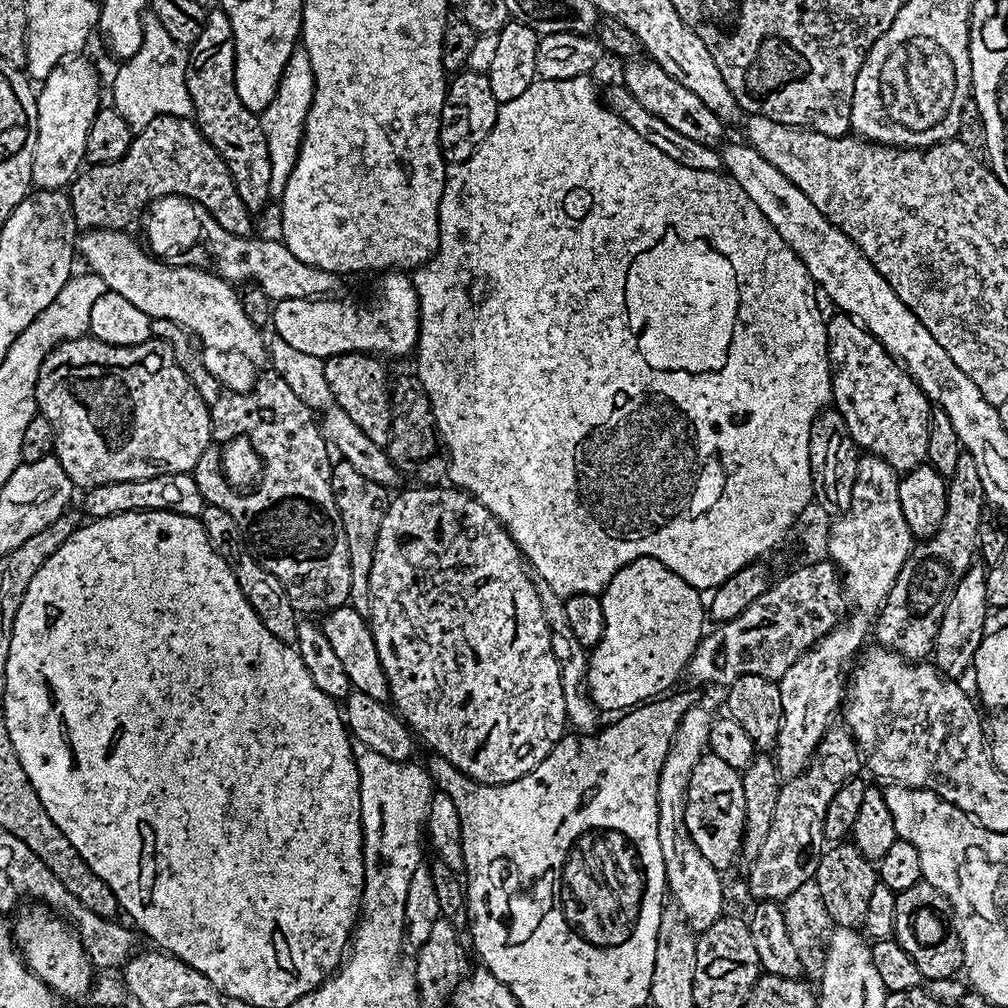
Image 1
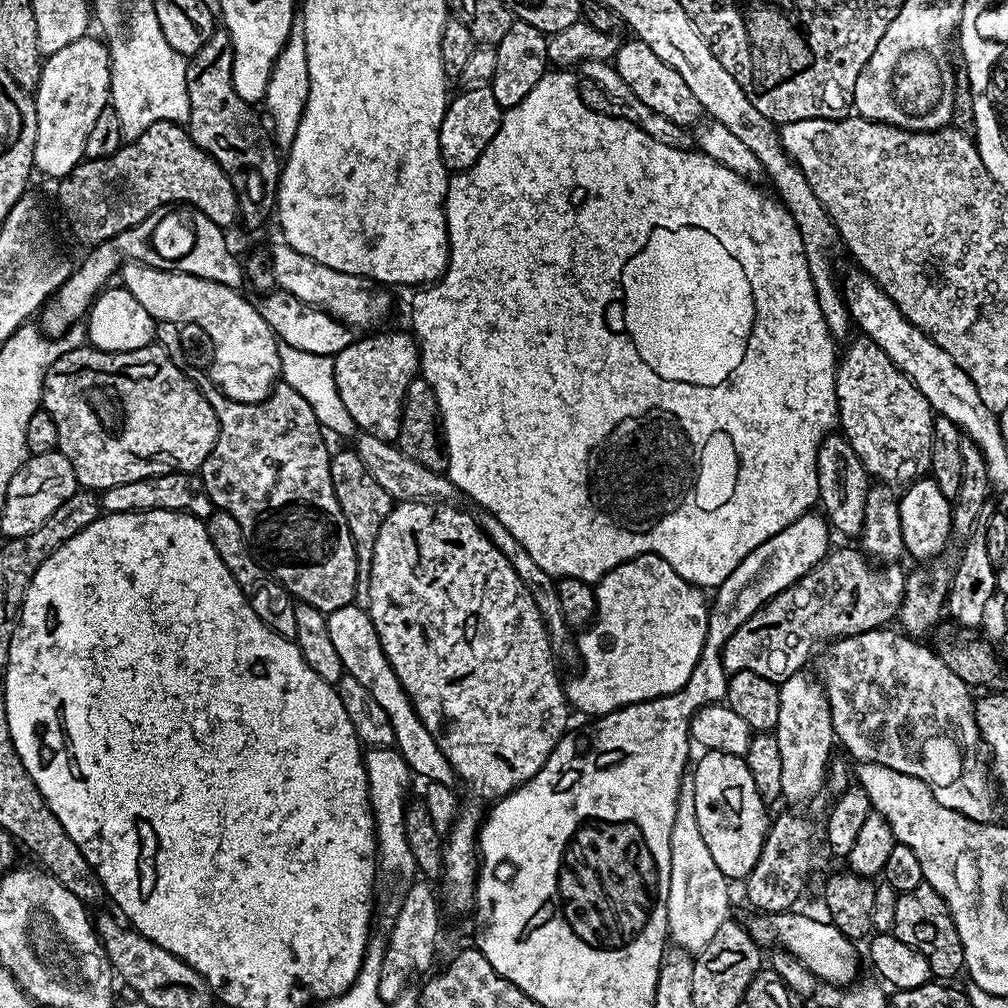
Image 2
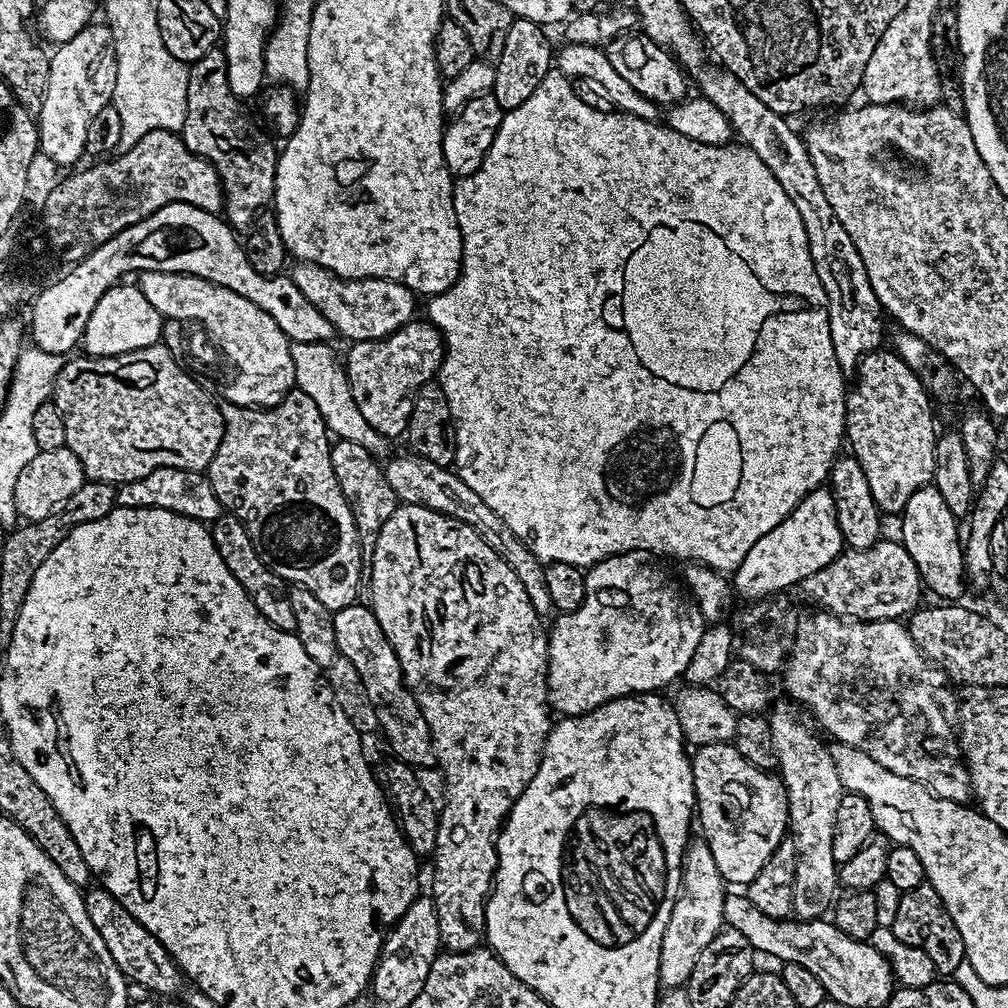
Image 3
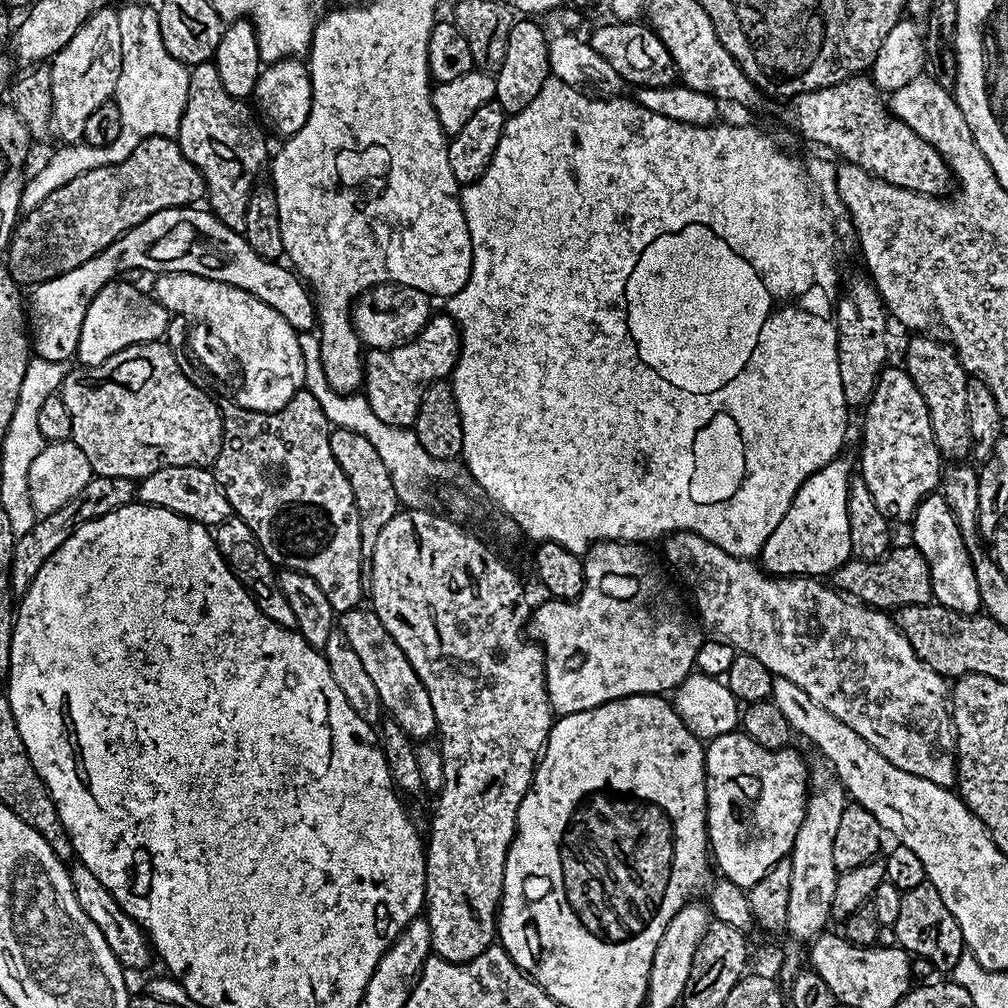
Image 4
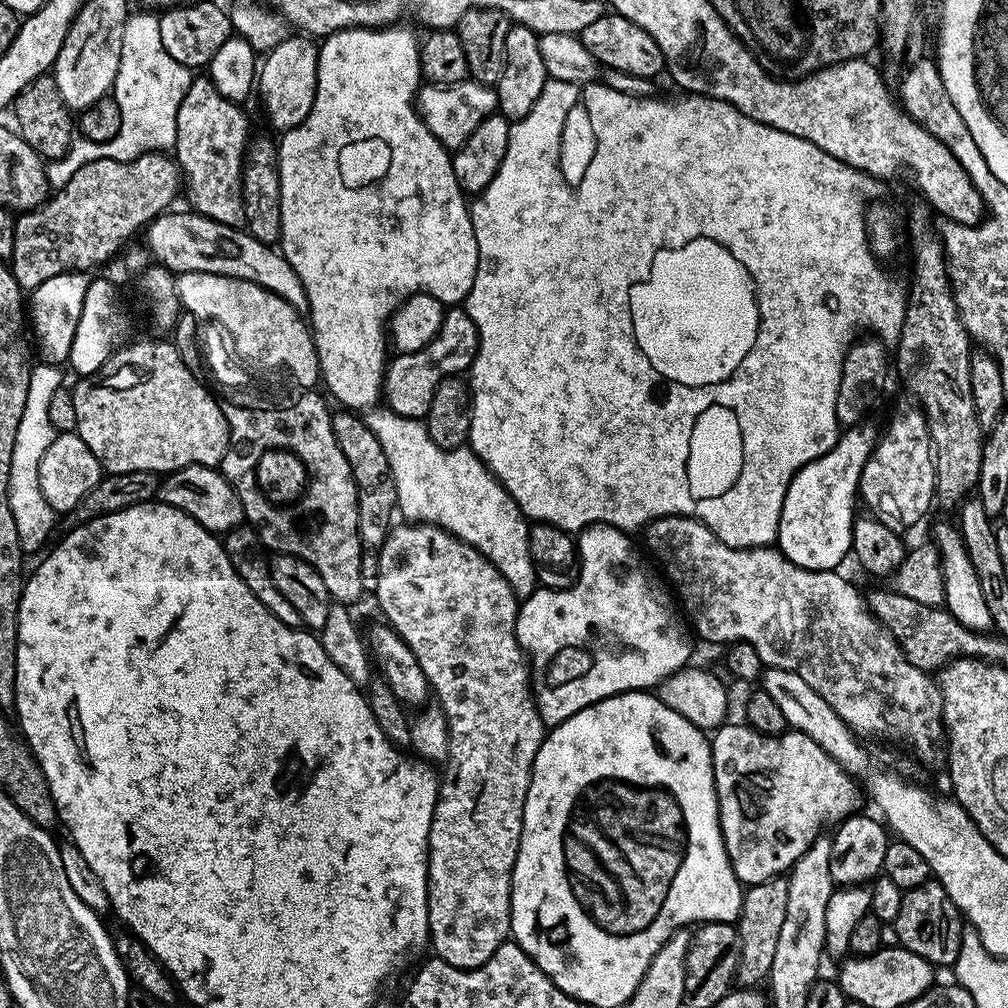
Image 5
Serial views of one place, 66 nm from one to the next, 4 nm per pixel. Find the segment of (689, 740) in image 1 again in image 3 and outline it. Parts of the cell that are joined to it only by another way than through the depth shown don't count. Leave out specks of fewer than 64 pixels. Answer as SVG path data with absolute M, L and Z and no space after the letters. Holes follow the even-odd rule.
M696 838L684 849L684 867L682 869L682 887L680 895L670 910L670 922L660 943L660 986L661 989L679 988L687 985L688 976L698 962L698 954L725 927L724 897L726 882L710 854L710 846L703 838ZM725 888L725 889L724 889Z

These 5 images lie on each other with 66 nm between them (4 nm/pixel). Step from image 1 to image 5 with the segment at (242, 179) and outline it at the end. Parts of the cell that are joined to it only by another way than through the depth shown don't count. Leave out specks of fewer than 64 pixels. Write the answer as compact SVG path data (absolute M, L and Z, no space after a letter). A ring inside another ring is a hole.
M207 75L189 83L178 106L176 146L174 159L180 165L186 196L193 209L201 216L231 228L240 228L244 222L242 182L244 154L250 143L248 116L235 100L227 100L216 89Z

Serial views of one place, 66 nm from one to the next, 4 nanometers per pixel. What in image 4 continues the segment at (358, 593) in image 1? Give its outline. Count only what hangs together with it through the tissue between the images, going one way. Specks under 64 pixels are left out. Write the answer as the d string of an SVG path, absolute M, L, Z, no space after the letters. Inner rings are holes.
M333 427L330 435L332 437L332 449L338 466L342 466L342 474L350 482L350 490L354 490L354 502L360 519L360 541L362 542L362 554L358 566L358 578L362 581L362 590L370 594L374 590L374 546L378 546L378 534L401 511L402 505L398 494L394 490L394 482L390 478L390 470L386 470L386 462L374 445L362 434L354 434L354 430Z

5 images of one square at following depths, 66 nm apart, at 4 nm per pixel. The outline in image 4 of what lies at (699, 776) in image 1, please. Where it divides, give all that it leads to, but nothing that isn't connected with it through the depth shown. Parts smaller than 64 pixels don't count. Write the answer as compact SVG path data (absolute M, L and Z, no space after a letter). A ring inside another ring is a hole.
M742 730L727 732L707 741L704 750L704 785L708 803L708 842L710 856L720 867L723 879L745 890L752 888L778 861L785 859L794 847L798 826L804 821L804 802L810 791L810 768L794 750L795 747L758 746Z

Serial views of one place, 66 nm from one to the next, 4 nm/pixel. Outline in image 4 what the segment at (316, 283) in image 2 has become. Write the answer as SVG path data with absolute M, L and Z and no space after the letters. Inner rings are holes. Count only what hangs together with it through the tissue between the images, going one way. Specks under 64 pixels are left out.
M377 284L363 292L355 301L352 313L352 327L355 328L363 347L368 350L397 348L426 327L434 315L433 297L422 290L402 288L394 284Z

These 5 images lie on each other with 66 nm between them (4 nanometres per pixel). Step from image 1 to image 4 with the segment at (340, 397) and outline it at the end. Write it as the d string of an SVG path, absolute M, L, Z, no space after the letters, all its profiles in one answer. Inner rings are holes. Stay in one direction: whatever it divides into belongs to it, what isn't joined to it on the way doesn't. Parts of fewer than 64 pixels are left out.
M447 314L433 315L414 340L408 340L405 344L399 344L397 348L385 348L372 350L364 356L364 382L362 395L368 399L370 410L382 418L390 426L411 429L416 422L416 415L422 406L422 398L426 390L434 382L448 380L456 369L456 363L460 358L460 328L454 322L454 318Z

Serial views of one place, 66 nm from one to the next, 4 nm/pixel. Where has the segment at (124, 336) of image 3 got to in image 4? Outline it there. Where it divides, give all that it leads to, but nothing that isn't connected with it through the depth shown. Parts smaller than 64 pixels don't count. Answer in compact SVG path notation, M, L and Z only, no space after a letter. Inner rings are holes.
M123 278L111 280L98 294L94 294L94 302L90 302L90 310L86 310L86 318L82 318L82 334L78 334L78 350L75 359L84 366L98 366L106 362L118 350L126 350L135 344L150 344L159 341L167 333L170 314L151 295L139 292L135 283L128 283Z

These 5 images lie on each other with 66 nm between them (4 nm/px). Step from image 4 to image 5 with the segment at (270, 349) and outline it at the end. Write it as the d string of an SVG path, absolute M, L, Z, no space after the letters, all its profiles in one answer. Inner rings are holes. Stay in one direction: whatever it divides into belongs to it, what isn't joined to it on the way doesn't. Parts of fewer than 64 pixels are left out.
M182 272L176 276L176 297L180 300L181 309L193 312L197 320L228 324L244 356L252 356L252 360L260 360L260 364L288 364L288 368L300 376L300 384L306 385L309 390L317 387L321 379L320 363L309 325L298 309L278 298L278 294L238 278Z

